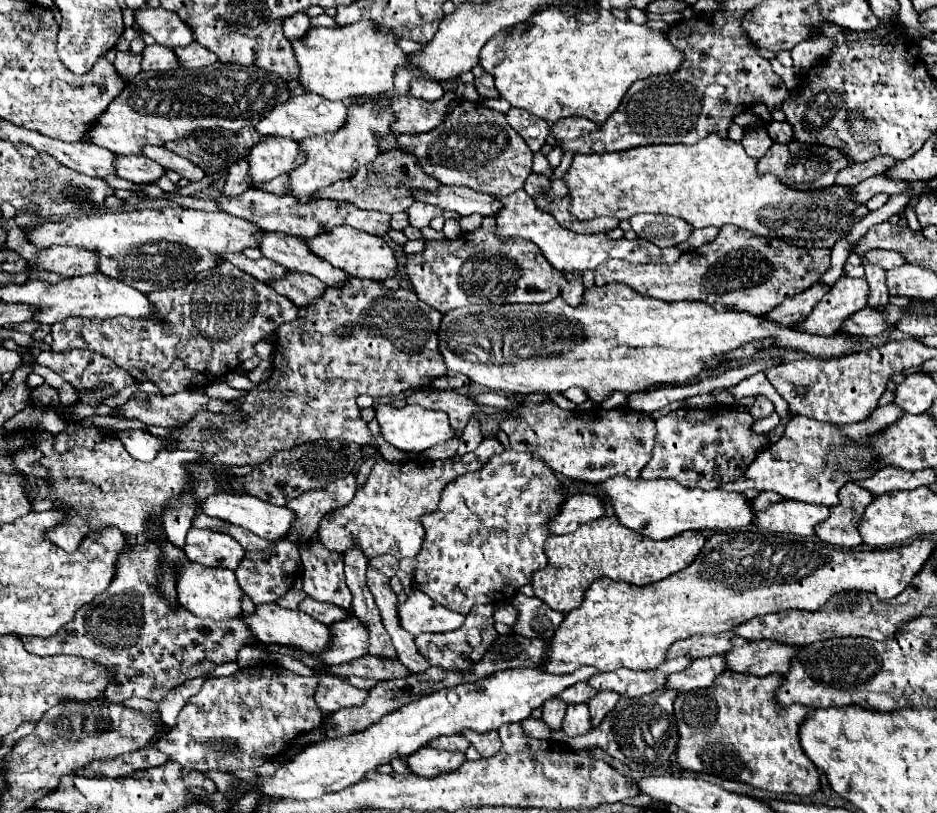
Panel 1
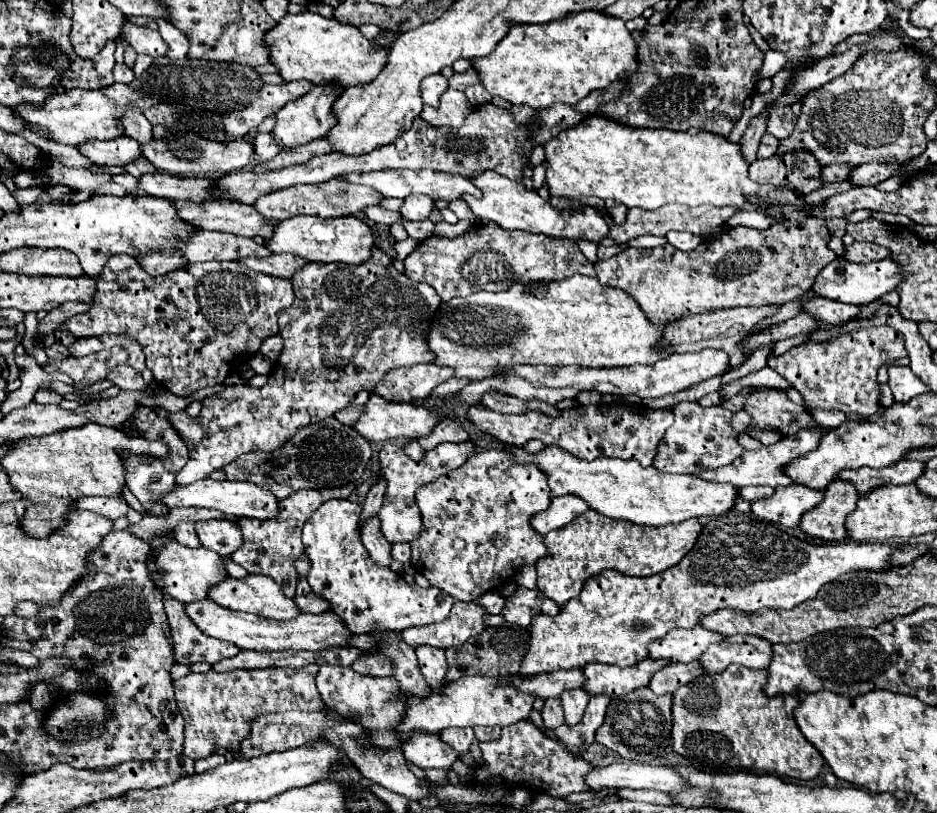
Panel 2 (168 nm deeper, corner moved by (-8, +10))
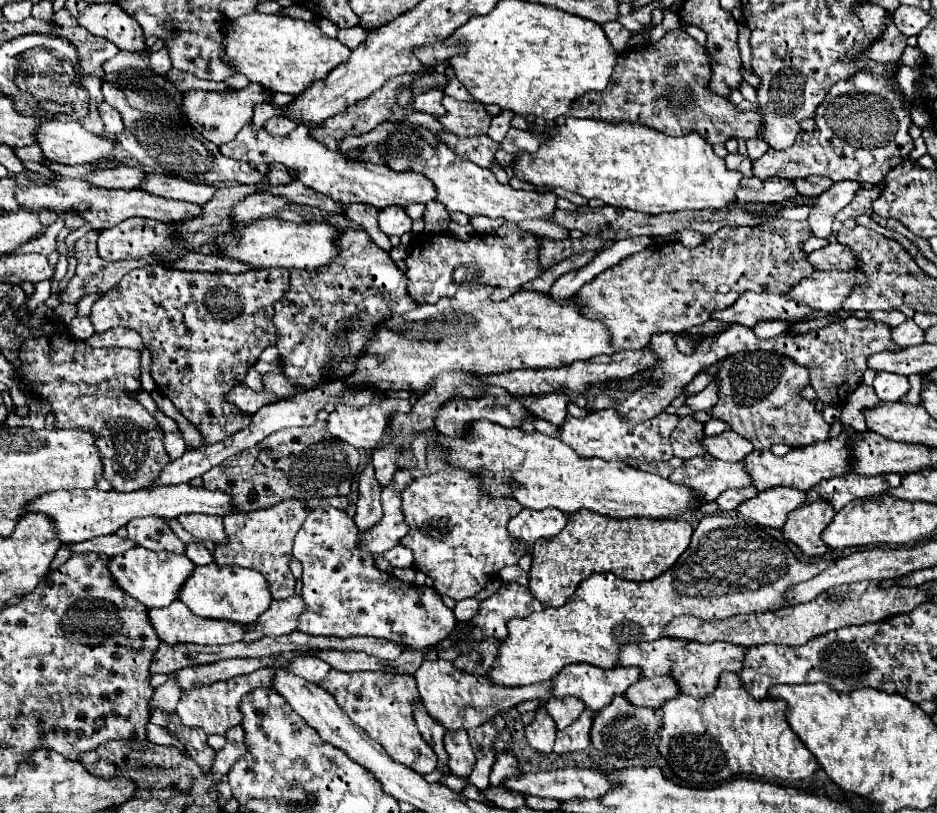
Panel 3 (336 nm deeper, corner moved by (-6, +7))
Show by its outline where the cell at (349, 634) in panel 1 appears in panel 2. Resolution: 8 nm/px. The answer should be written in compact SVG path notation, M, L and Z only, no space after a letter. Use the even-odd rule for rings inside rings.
M199 600L195 604L185 604L187 616L193 624L207 636L217 640L227 640L237 644L243 650L323 650L333 646L347 646L347 638L351 632L333 612L323 614L299 614L295 620L267 620L263 616L255 616L249 612L231 612L229 608L219 608L219 604L211 600Z

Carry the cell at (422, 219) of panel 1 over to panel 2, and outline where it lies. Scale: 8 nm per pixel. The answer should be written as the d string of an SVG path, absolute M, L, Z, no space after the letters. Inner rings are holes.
M407 196L399 208L399 214L403 220L425 220L429 212L433 210L433 200L429 196Z

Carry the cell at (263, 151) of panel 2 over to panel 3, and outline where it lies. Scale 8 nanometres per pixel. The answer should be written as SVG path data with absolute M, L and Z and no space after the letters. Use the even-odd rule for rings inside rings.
M271 117L265 123L265 131L271 135L277 135L277 137L287 137L289 131L293 131L295 127L297 127L295 123L289 123L289 119L281 119L281 117Z

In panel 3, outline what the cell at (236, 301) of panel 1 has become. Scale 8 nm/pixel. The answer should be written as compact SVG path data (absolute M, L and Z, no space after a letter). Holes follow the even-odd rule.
M145 265L131 269L117 283L117 287L107 291L93 303L91 323L95 327L95 333L103 333L117 325L135 329L143 337L143 343L151 353L151 377L155 379L157 389L167 395L181 411L181 415L195 425L205 445L213 445L249 425L251 415L241 413L235 405L227 405L223 397L235 385L243 383L243 377L255 365L263 349L275 345L275 327L271 321L273 303L285 293L285 287L289 287L289 271L281 269L263 269L233 275L181 269L169 271L165 267Z

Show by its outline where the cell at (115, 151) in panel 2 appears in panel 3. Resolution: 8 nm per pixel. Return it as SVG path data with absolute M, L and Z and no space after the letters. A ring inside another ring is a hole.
M49 121L37 131L39 147L49 161L65 165L89 165L107 159L115 143L109 137L97 137L77 121Z

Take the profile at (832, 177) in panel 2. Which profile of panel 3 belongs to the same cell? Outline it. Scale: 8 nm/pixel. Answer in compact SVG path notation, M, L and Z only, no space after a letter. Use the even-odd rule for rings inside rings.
M805 177L805 179L795 179L793 183L797 185L799 195L811 195L811 197L821 195L823 191L827 191L833 185L833 181L829 181L825 177Z

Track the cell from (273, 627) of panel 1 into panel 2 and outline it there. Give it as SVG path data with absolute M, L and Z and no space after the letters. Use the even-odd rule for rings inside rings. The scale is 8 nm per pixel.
M247 574L241 580L227 576L227 580L223 580L223 584L215 584L215 588L211 588L209 598L223 608L231 608L237 612L251 612L251 614L257 614L263 618L273 618L273 620L291 620L301 614L297 604L293 602L293 598L287 598L283 594L283 590L279 588L279 584L269 580L269 576Z

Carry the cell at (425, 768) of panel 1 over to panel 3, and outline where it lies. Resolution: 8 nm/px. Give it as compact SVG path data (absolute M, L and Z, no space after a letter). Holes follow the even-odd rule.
M331 669L325 679L319 681L325 691L329 691L339 707L349 715L349 719L359 725L373 741L383 745L383 749L393 757L393 761L411 767L413 771L427 775L437 769L437 755L417 731L413 723L411 703L419 697L413 675L393 675L393 673L371 673L371 671L357 671L357 673L343 673Z

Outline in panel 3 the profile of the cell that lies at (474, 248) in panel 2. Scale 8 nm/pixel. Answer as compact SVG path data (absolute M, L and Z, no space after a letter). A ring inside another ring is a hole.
M503 223L495 233L473 235L469 241L459 241L447 233L425 235L405 259L405 275L409 279L407 289L409 295L421 303L437 303L441 297L453 297L457 293L453 273L459 269L459 289L465 287L471 291L475 285L489 285L494 289L491 299L501 301L501 288L511 294L517 293L525 281L531 281L543 273L539 249L539 237L531 231L519 229L515 223Z

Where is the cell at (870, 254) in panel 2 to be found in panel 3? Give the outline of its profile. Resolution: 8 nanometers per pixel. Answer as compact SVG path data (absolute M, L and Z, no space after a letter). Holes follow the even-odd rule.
M831 243L825 249L809 253L809 259L813 261L815 269L821 271L849 271L859 265L859 259L851 251L847 251L847 245Z

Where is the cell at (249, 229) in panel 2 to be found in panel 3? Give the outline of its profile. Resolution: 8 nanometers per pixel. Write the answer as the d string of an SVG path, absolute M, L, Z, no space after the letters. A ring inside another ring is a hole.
M57 177L53 181L55 181L55 185L51 185L51 187L47 187L47 185L21 185L17 191L19 205L37 207L39 211L43 207L49 207L55 213L77 209L93 225L93 229L107 229L107 227L113 227L113 223L121 223L121 221L135 217L135 215L155 219L161 223L183 225L183 223L187 223L203 213L201 205L157 197L157 195L151 195L151 193L141 191L141 189L133 189L133 191L105 189L105 187L97 187L97 185L91 185L91 183L81 181L81 179L69 179L69 177Z

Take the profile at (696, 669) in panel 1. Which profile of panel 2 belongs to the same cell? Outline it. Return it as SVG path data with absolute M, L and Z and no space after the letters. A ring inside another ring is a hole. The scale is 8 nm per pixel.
M691 662L691 664L667 664L665 668L661 668L659 672L655 672L651 676L649 688L657 696L667 694L667 692L673 694L677 688L689 684L691 680L695 680L701 674L703 674L703 668L699 666L699 662Z

